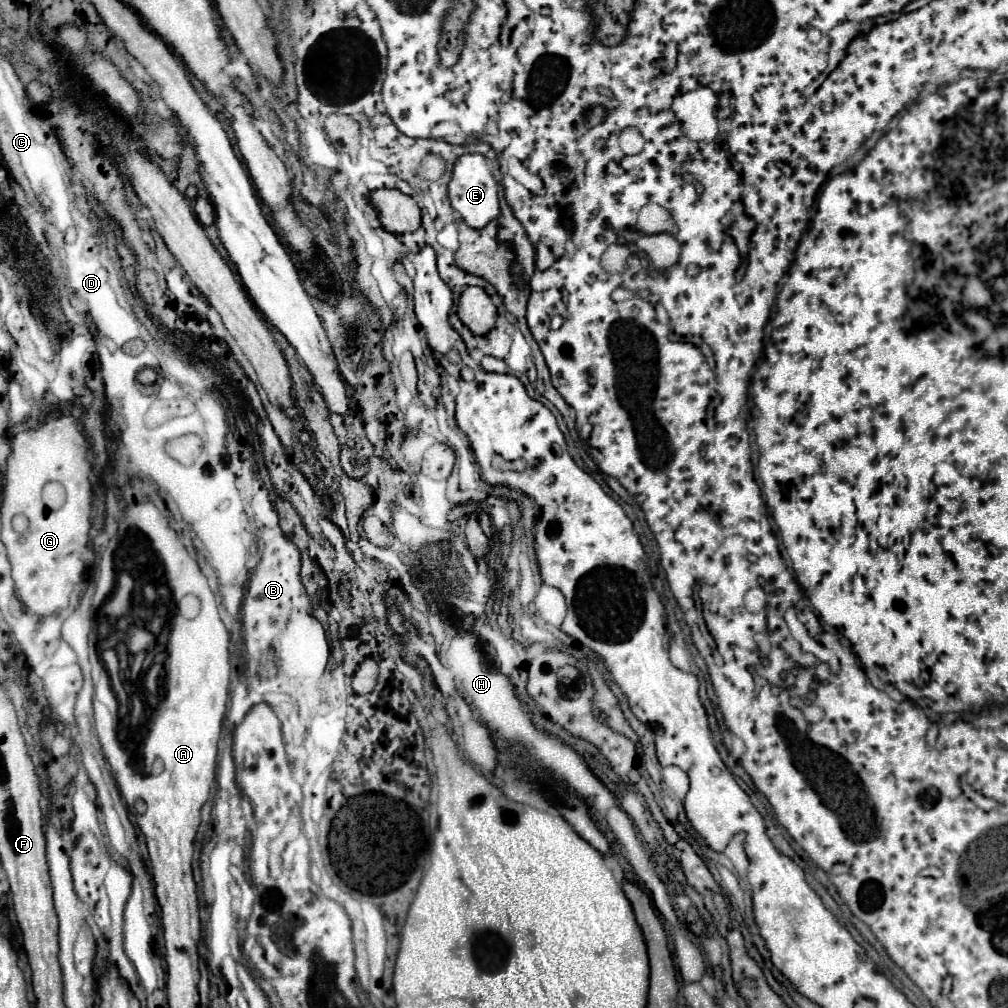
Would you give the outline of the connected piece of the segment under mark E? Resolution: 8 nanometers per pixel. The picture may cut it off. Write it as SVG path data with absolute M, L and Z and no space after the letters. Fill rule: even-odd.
M467 153L461 159L457 159L453 167L453 177L449 183L449 199L451 207L461 215L465 225L471 229L483 229L487 223L497 219L499 211L499 197L497 197L497 181L489 173L487 159L479 153Z

